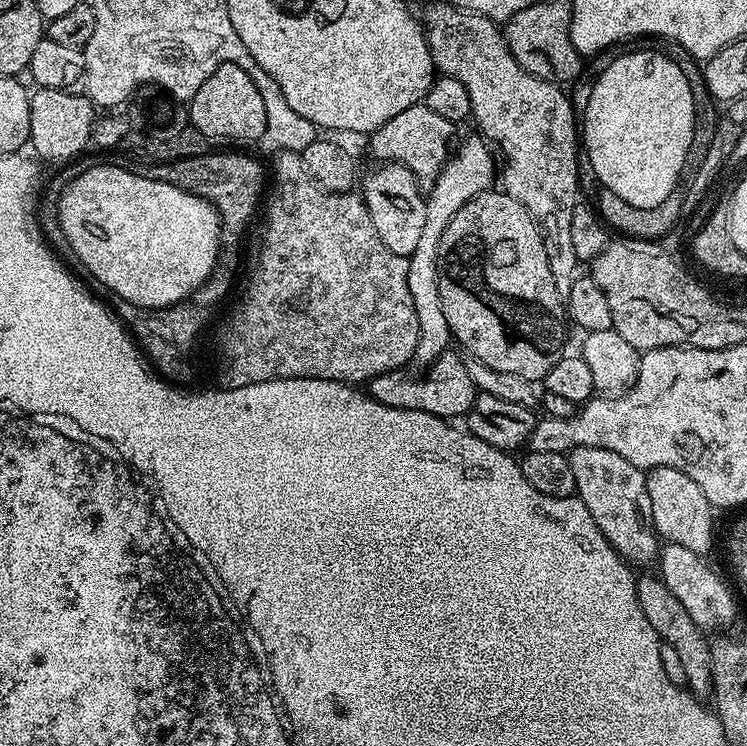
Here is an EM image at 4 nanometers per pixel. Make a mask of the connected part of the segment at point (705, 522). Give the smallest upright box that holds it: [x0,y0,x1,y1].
[646,466,712,554]

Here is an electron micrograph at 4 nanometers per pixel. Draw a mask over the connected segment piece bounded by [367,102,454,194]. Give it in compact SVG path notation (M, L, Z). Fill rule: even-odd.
M421 102L402 110L402 114L394 114L390 122L371 132L367 137L368 148L377 156L377 161L401 164L409 168L416 175L421 192L427 194L453 151L452 132L454 125L449 120L434 114L434 110L430 110L427 103Z

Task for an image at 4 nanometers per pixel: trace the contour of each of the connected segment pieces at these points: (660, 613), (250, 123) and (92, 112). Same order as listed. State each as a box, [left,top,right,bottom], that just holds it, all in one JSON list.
[[636,575,712,698],[187,62,266,142],[28,87,98,161]]

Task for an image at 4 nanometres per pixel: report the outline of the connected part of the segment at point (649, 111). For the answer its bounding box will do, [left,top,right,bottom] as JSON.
[582,51,694,206]

